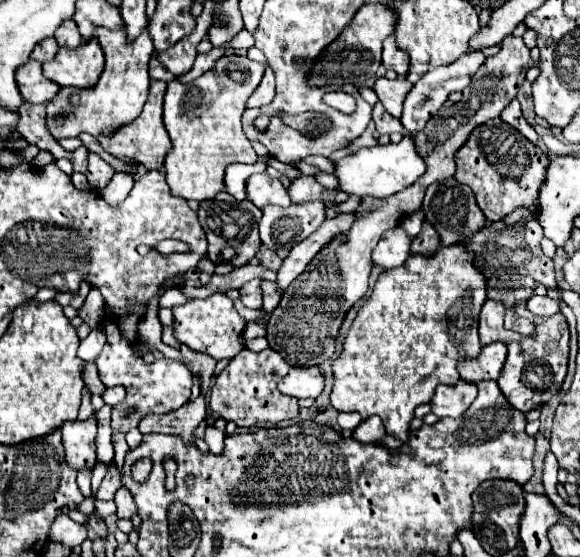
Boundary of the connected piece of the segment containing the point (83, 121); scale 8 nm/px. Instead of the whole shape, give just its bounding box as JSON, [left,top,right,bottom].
[46,28,154,140]

